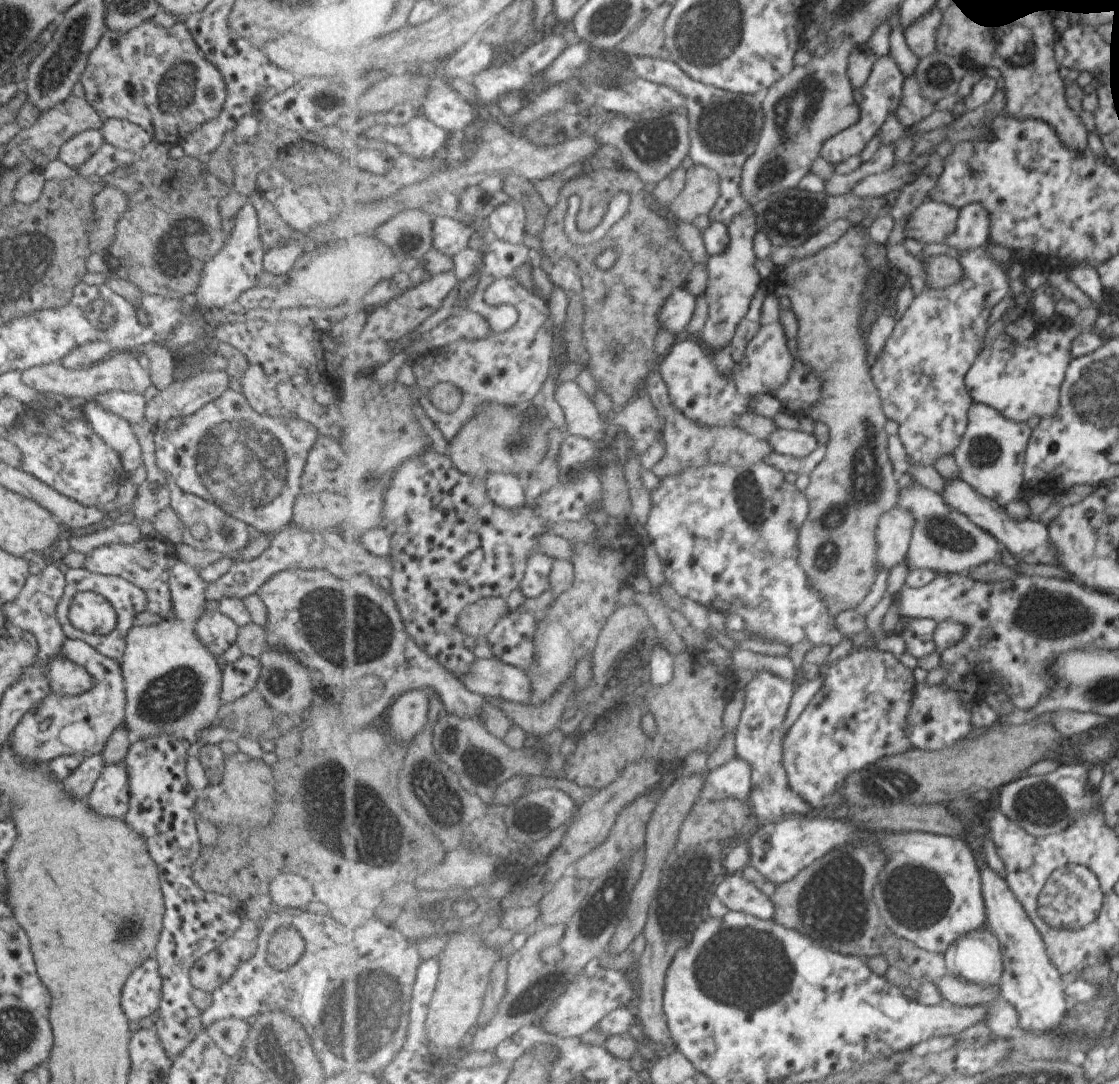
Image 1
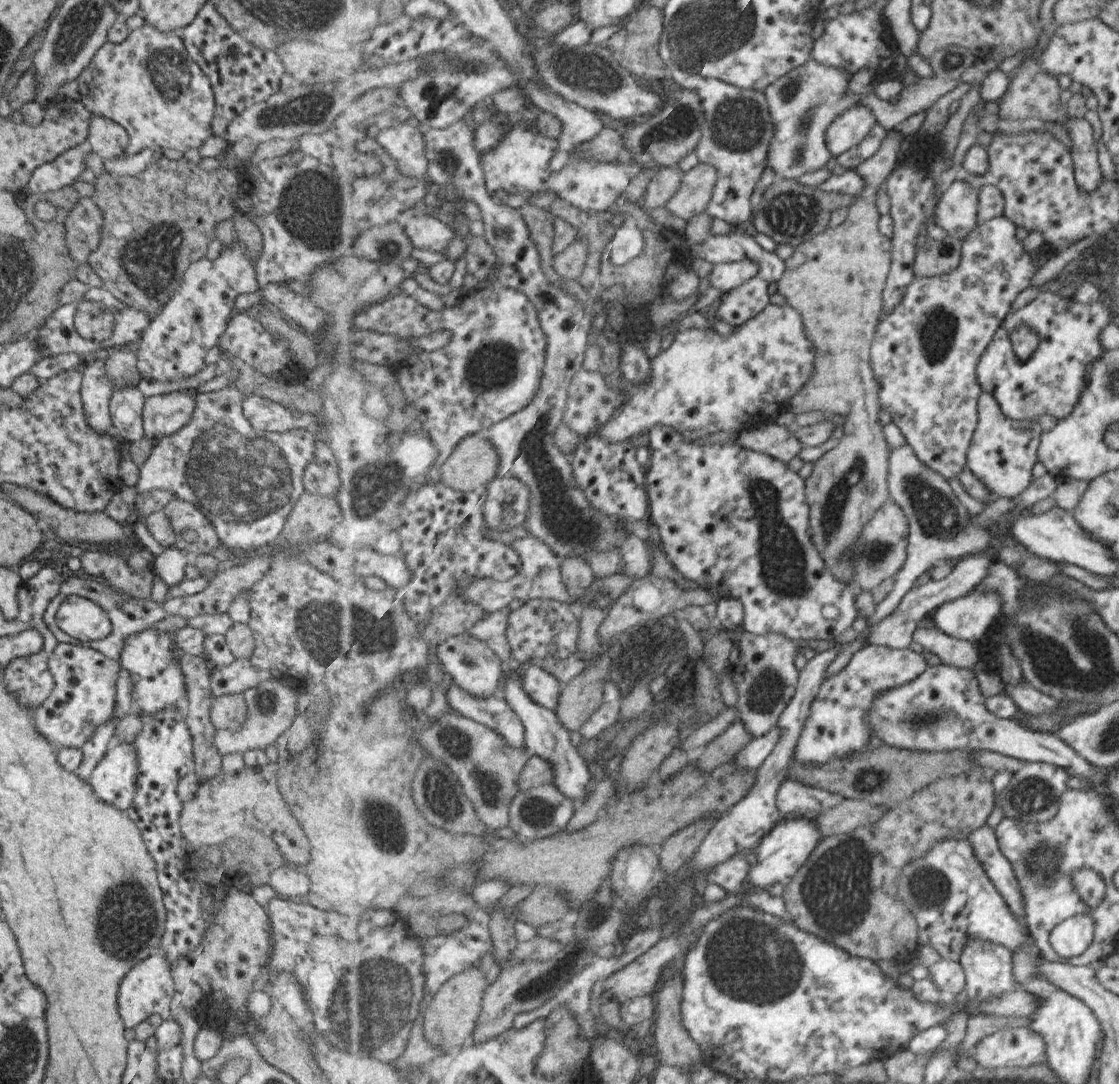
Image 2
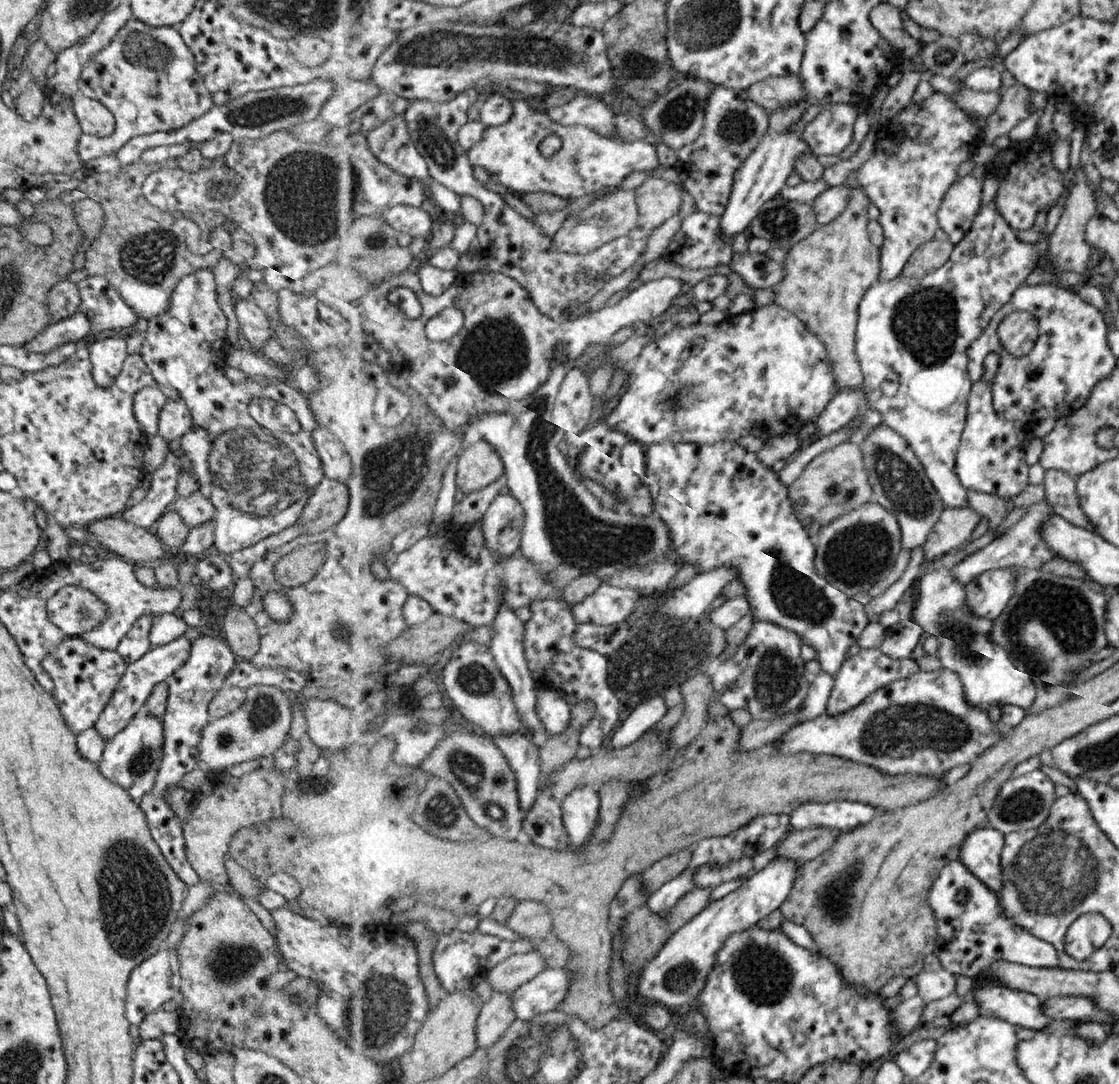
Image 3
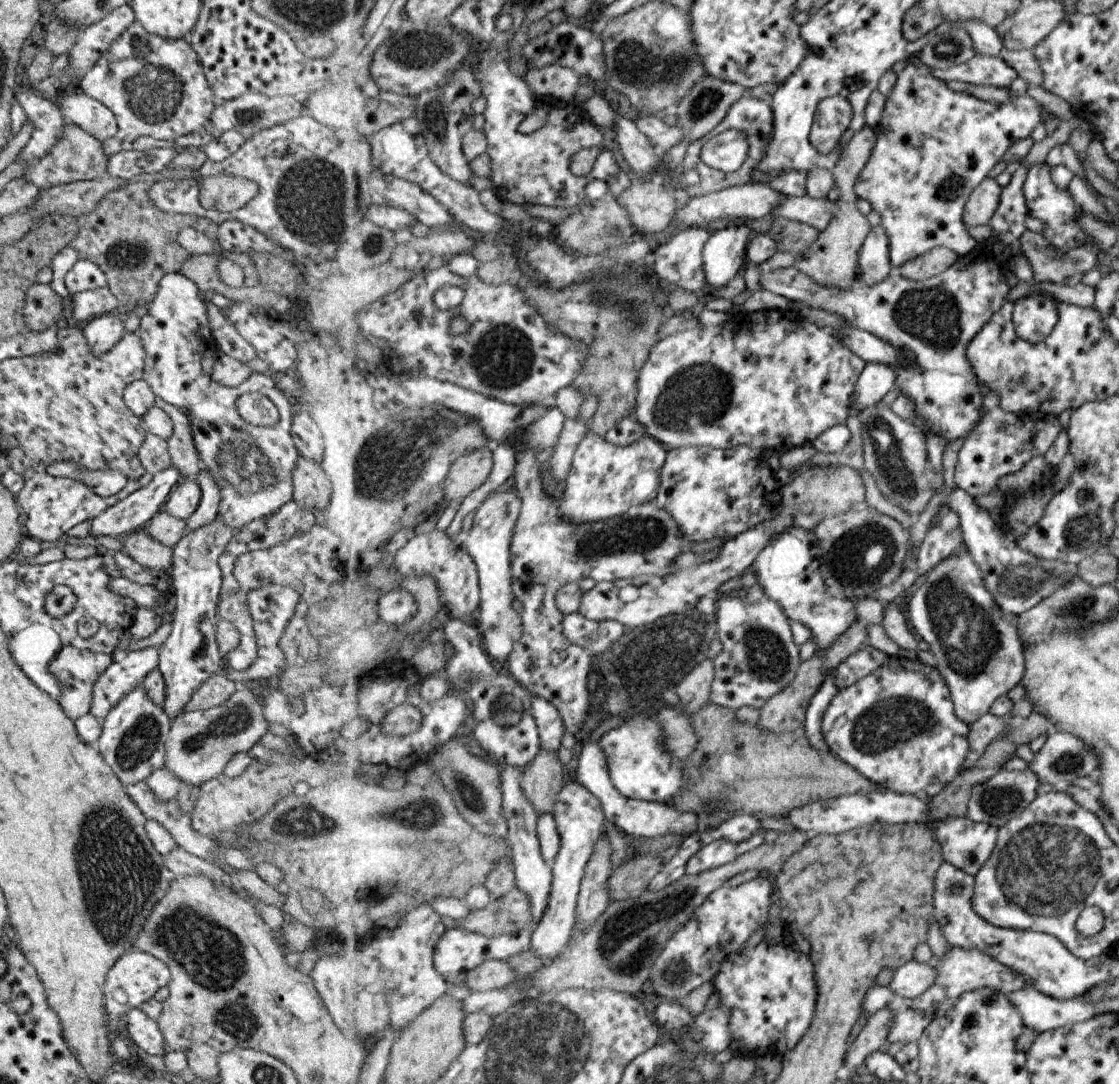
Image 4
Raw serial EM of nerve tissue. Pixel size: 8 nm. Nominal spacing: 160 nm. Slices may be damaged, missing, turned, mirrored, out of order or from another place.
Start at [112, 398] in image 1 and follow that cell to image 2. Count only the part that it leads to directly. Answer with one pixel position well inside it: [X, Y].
[126, 406]

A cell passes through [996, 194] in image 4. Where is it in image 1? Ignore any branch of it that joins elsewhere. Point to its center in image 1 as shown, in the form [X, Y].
[932, 223]

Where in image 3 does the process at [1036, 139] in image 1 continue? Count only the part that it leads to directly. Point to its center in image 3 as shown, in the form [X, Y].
[1028, 183]

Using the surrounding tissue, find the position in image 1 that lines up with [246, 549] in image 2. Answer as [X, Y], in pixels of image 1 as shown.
[250, 542]

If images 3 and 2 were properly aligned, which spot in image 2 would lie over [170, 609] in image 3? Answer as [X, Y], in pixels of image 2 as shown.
[159, 612]

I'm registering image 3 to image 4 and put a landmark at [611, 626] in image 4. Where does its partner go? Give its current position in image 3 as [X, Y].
[618, 630]

